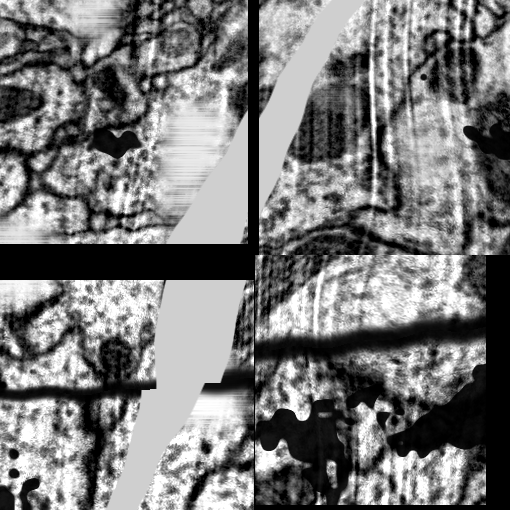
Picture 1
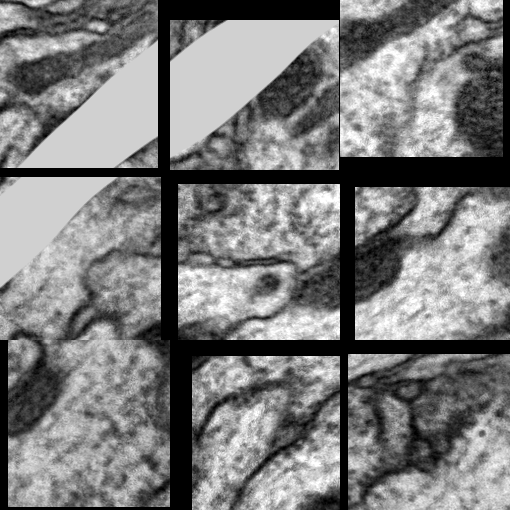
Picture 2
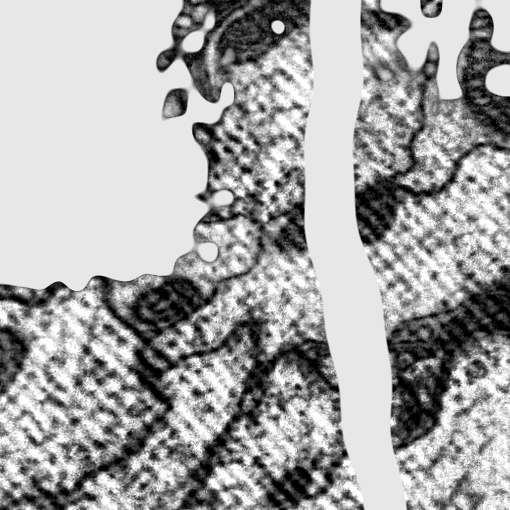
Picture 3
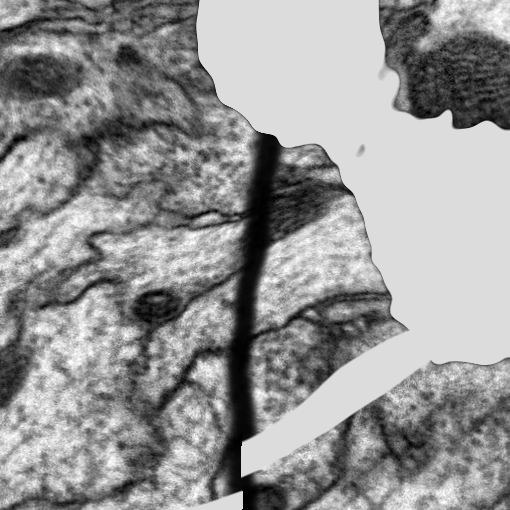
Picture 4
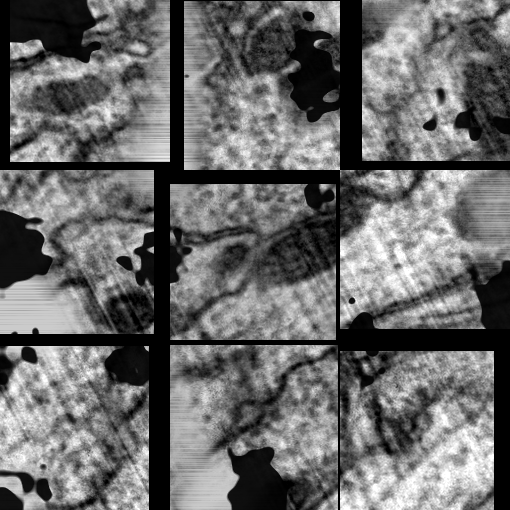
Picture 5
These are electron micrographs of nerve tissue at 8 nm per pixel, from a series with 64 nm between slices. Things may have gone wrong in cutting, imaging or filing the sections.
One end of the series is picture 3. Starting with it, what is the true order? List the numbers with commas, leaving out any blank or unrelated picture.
3, 2, 5, 4, 1

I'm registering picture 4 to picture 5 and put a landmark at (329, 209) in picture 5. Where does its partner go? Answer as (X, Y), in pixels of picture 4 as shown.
(296, 179)

